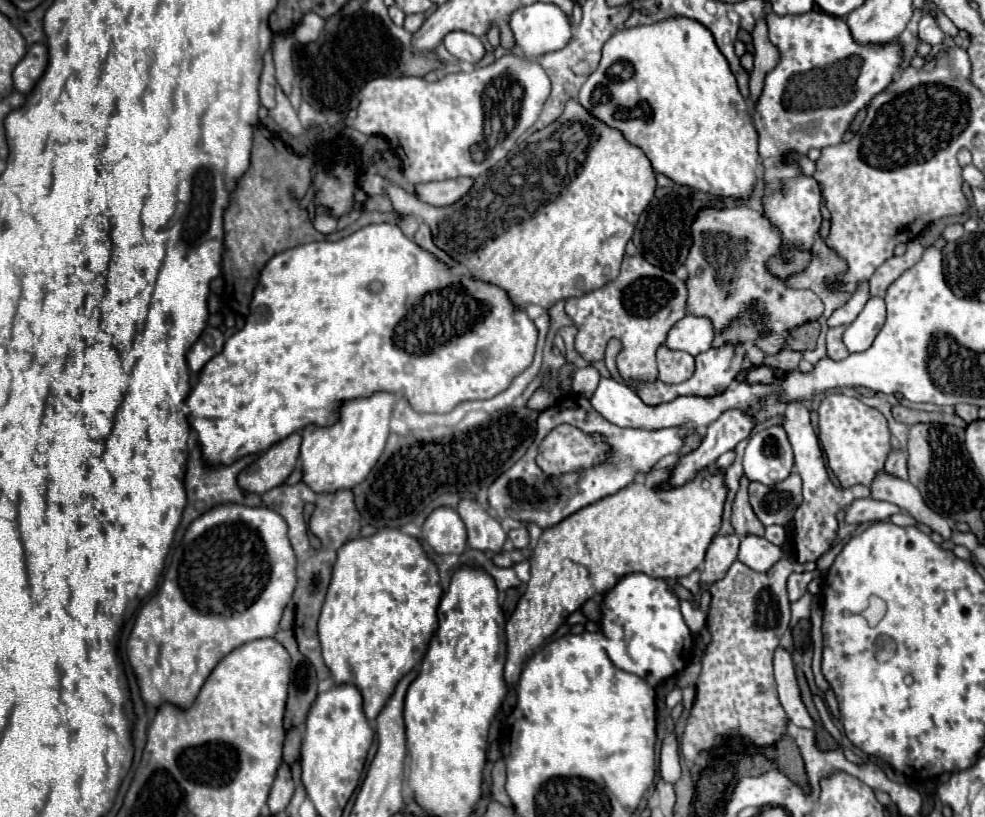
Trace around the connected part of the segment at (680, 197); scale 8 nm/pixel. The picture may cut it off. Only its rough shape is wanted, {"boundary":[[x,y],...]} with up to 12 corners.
{"boundary":[[677,186],[641,214],[633,244],[649,264],[677,272],[691,224],[725,200]]}

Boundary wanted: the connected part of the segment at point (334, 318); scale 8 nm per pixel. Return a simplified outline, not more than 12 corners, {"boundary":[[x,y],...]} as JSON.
{"boundary":[[397,224],[273,256],[185,404],[209,464],[503,392],[537,326]]}

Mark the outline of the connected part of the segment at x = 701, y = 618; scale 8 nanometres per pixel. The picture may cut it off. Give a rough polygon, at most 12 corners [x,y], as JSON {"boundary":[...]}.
{"boundary":[[711,600],[695,608],[689,601],[680,601],[680,610],[691,632],[704,628],[707,608]]}

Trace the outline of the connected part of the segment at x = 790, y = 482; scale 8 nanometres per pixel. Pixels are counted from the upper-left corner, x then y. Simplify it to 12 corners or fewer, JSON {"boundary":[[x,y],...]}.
{"boundary":[[799,474],[783,484],[749,484],[749,502],[765,524],[789,524],[801,504]]}

